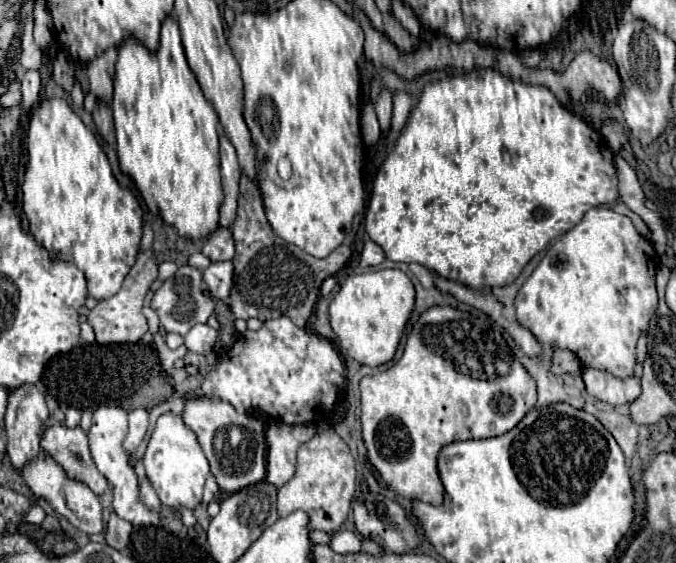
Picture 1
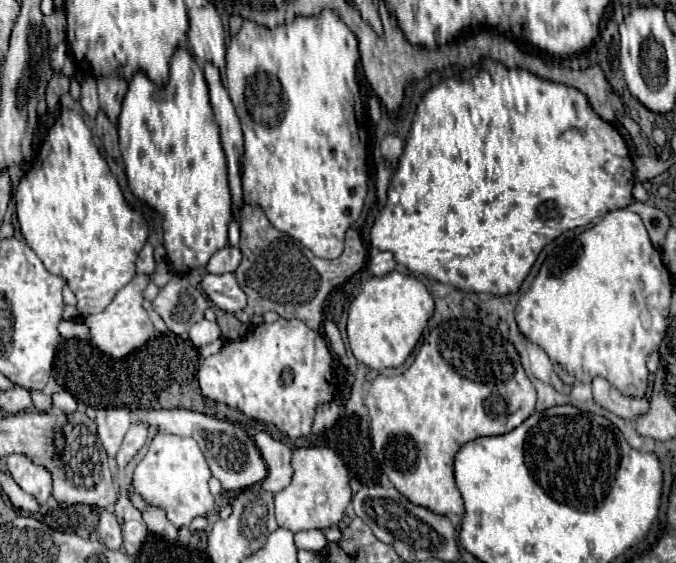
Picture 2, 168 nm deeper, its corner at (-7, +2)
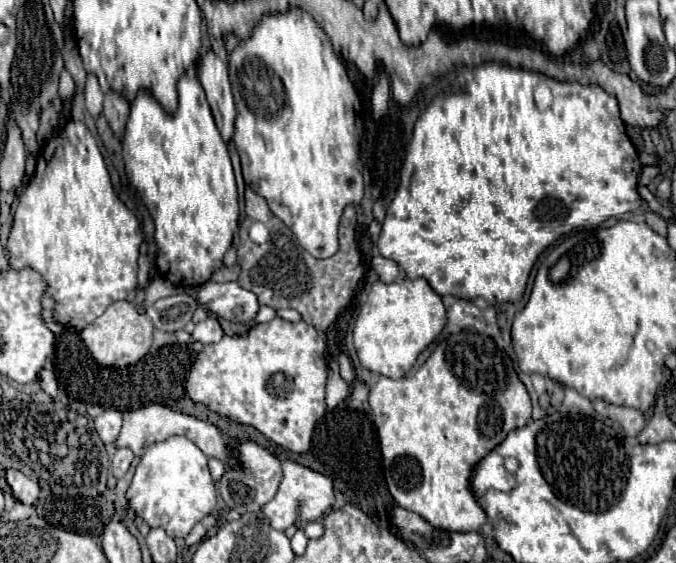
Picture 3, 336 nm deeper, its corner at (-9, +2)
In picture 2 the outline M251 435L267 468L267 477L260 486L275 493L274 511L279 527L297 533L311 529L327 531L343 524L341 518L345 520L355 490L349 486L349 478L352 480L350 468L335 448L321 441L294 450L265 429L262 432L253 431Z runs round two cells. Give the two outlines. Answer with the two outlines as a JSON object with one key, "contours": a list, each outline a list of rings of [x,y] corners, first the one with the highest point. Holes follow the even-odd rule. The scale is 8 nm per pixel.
{"contours":[[[[265,429],[262,432],[253,431],[251,435],[267,468],[267,477],[260,482],[260,486],[263,490],[274,493],[283,490],[293,478],[293,447],[279,441],[278,437],[272,437]]],[[[325,441],[306,448],[294,450],[291,460],[294,473],[290,484],[275,493],[274,511],[279,527],[287,528],[294,533],[318,529],[327,531],[333,526],[341,526],[341,518],[345,520],[346,510],[352,503],[354,488],[349,486],[352,480],[348,468],[341,454]]]]}

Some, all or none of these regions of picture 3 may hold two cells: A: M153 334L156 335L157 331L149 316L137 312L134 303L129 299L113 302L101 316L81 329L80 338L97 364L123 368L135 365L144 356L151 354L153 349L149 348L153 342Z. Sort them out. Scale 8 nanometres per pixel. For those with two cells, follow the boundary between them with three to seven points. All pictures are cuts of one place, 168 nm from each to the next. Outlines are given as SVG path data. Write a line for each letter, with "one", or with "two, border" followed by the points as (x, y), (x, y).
A: one

